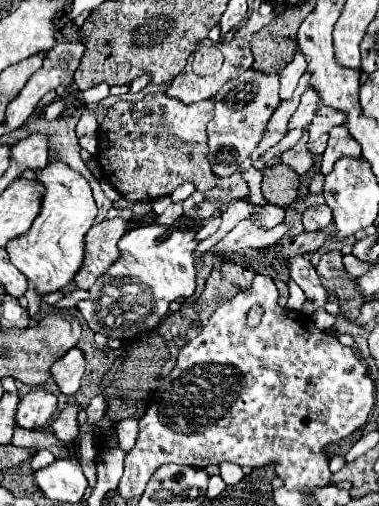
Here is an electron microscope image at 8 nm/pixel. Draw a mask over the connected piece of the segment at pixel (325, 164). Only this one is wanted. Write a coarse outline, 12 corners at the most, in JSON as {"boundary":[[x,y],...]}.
{"boundary":[[347,125],[329,131],[321,159],[321,173],[329,175],[341,157],[361,157]]}

